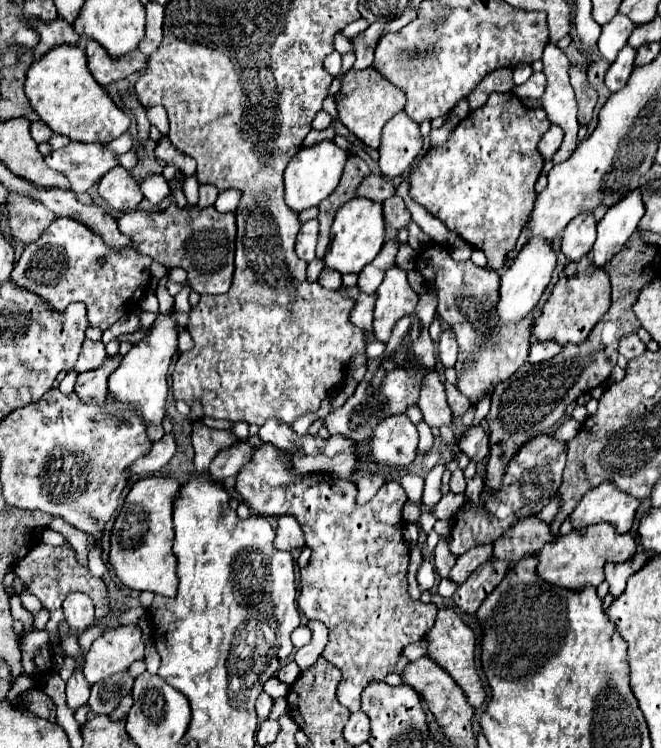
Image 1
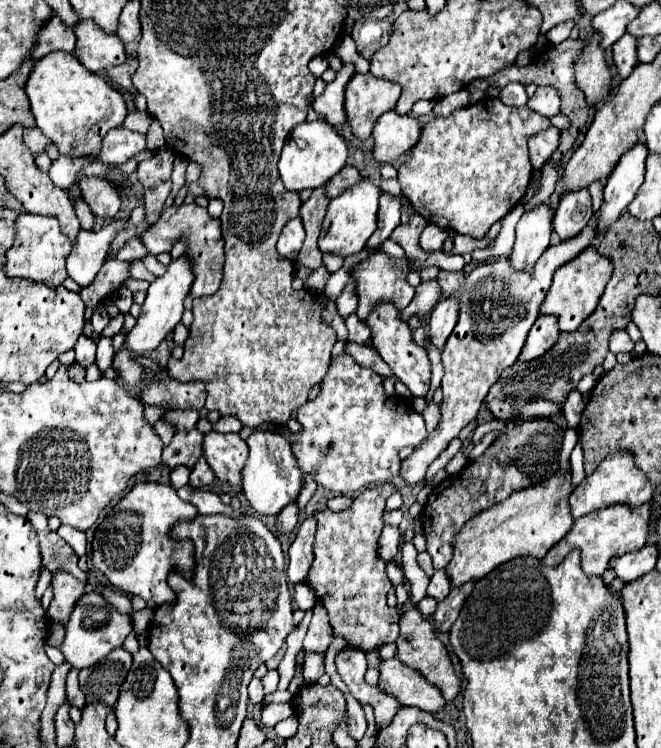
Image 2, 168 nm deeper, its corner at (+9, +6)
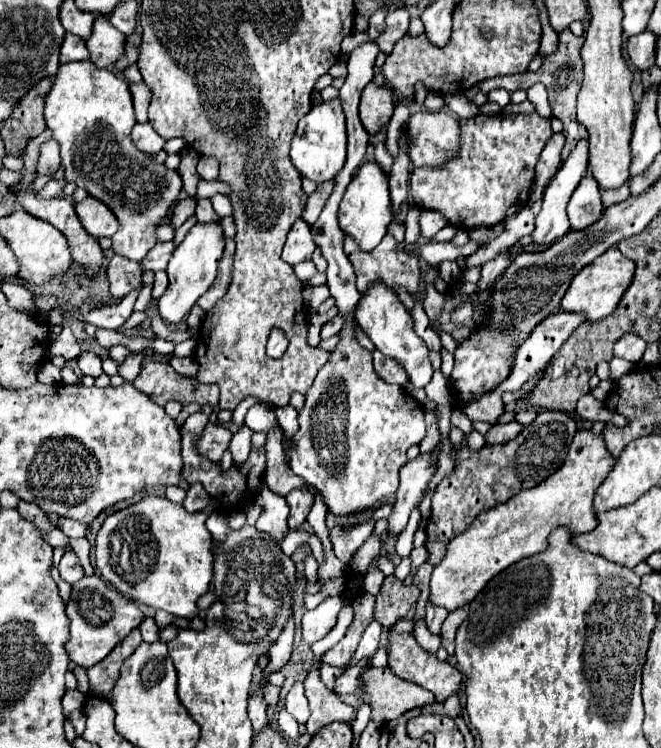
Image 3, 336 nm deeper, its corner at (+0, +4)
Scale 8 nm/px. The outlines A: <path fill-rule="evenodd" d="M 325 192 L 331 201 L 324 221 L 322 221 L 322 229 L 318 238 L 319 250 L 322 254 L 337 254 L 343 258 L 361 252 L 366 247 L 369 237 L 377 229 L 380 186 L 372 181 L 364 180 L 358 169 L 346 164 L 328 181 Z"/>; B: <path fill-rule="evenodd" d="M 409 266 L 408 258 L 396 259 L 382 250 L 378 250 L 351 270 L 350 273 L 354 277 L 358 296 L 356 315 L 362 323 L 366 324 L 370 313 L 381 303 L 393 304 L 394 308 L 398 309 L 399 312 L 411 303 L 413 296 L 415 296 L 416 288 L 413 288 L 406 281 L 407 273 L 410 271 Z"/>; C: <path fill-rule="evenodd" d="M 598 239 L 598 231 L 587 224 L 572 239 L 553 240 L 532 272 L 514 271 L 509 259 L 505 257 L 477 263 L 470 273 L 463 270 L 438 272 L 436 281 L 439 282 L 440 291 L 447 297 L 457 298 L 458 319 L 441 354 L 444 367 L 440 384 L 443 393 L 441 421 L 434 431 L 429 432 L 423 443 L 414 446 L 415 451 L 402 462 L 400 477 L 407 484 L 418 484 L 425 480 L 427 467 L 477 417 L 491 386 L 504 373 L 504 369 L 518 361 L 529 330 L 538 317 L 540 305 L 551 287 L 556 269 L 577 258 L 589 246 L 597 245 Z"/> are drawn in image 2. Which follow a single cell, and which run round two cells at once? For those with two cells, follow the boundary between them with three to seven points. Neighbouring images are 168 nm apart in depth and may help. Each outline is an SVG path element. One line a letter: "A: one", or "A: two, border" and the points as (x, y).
A: two, border (363, 180), (352, 184), (331, 199)
B: one
C: one

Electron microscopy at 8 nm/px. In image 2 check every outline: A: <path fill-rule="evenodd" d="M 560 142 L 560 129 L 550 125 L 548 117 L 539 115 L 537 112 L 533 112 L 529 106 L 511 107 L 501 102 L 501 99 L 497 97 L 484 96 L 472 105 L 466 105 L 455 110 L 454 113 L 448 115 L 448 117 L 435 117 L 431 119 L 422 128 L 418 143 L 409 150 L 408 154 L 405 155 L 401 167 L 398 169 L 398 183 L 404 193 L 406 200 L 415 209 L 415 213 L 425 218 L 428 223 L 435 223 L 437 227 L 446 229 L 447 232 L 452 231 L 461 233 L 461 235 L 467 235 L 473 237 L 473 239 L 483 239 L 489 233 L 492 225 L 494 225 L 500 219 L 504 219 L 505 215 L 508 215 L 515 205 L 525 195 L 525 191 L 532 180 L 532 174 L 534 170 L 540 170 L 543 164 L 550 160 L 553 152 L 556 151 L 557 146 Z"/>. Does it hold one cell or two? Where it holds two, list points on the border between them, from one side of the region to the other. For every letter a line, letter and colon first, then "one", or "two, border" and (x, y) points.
A: two, border (550, 126), (533, 134), (527, 140), (527, 154), (534, 169)

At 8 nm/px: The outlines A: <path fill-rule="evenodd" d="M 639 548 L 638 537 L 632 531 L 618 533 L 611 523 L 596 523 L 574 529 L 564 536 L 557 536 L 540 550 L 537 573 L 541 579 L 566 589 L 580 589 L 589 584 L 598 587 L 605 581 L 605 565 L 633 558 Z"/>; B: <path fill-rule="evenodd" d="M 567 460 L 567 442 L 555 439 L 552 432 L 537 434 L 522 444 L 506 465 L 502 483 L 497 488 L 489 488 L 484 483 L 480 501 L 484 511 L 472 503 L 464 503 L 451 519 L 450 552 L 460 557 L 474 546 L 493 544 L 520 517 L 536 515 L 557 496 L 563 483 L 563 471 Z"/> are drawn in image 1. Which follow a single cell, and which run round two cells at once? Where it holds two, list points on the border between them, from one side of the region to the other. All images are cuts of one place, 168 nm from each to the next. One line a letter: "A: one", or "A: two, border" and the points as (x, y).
A: one
B: one

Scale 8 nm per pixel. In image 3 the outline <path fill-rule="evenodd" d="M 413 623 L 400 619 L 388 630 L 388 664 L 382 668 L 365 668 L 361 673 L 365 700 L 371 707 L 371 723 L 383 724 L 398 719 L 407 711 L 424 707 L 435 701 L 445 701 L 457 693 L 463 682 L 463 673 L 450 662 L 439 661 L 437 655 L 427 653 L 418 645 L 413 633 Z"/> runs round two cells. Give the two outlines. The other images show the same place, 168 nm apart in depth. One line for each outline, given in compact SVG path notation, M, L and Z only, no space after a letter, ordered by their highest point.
M407 618L400 619L391 630L388 630L388 645L386 645L388 653L388 668L394 672L394 675L416 683L418 686L424 687L434 694L435 701L445 701L450 695L457 693L463 682L463 673L459 671L456 665L450 662L439 661L437 655L427 653L418 645L413 633L413 623Z
M388 666L365 668L361 673L365 700L371 707L371 723L398 719L407 711L435 703L434 694L422 686L400 679Z

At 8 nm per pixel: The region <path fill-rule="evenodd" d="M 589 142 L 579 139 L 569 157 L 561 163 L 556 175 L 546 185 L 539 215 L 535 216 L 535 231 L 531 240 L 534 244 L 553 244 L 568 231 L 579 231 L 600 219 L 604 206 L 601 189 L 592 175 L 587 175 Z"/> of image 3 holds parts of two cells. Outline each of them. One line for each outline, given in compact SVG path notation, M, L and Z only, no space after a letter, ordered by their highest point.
M587 138L579 139L569 157L563 160L556 175L546 185L543 201L541 201L541 210L539 211L539 215L535 216L535 231L532 232L531 236L534 244L553 244L562 238L562 236L566 235L568 231L571 231L567 205L580 181L586 177L589 167L588 150L589 142Z
M592 175L580 181L567 205L570 229L579 231L596 223L600 219L604 206L601 201L601 189Z

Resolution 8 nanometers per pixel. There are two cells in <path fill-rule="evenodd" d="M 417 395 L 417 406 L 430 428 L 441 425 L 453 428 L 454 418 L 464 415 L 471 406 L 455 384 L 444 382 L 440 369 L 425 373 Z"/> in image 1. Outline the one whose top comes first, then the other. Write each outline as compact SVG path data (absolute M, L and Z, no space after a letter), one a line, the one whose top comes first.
M440 369L428 370L419 387L417 406L422 411L423 421L432 427L454 427L452 411L445 395L445 384Z
M444 382L445 384L445 395L447 397L448 406L452 411L453 418L460 417L470 409L470 403L460 391L458 391L455 384L450 382Z

